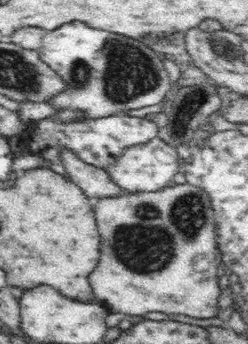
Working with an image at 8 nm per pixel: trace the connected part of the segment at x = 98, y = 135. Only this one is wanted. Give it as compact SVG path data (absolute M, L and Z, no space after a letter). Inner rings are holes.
M126 114L112 115L97 119L76 119L72 122L59 122L54 117L46 117L30 124L22 133L22 142L26 152L50 161L52 164L60 164L60 147L65 146L68 151L78 155L78 159L91 166L106 169L113 166L124 150L150 142L150 139L158 137L159 127L151 117L134 117Z

